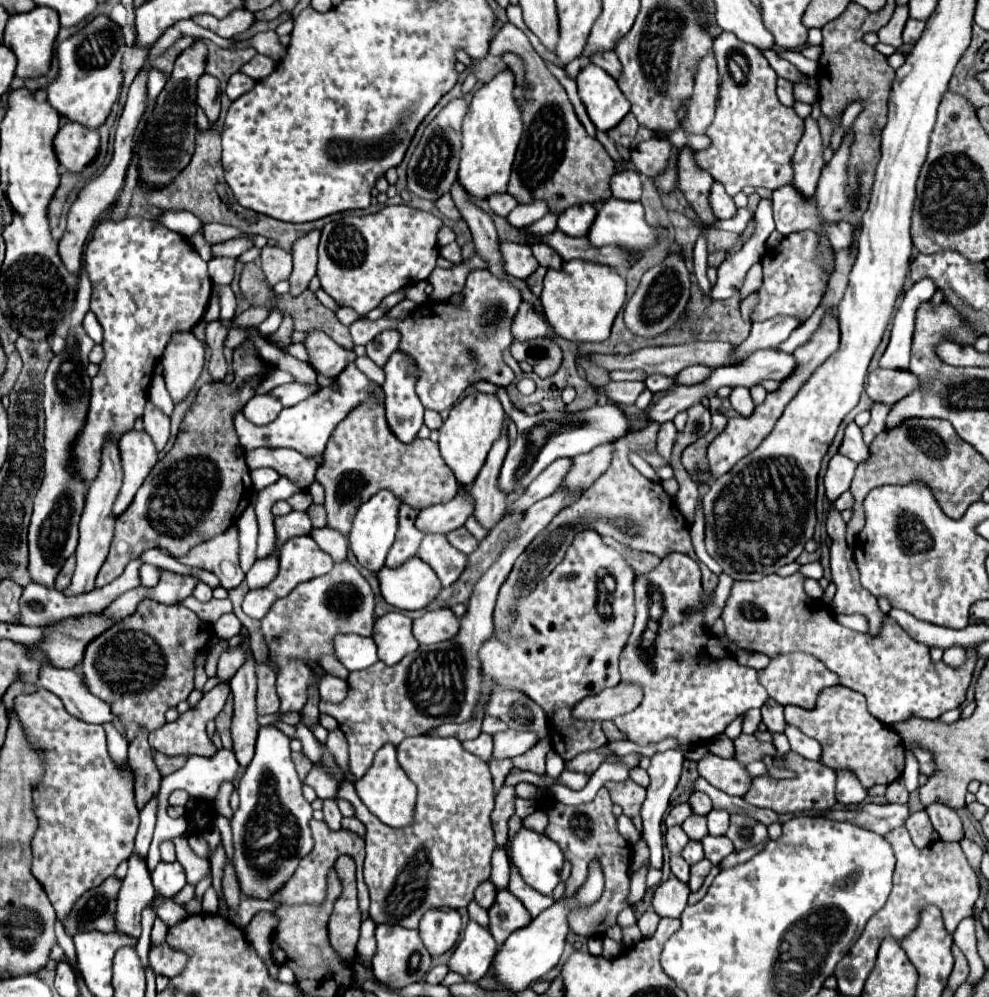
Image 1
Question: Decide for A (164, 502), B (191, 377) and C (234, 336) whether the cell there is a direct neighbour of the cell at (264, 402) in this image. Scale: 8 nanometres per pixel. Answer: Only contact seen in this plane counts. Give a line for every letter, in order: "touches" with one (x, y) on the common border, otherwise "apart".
A: touches (247, 402)
B: apart
C: apart

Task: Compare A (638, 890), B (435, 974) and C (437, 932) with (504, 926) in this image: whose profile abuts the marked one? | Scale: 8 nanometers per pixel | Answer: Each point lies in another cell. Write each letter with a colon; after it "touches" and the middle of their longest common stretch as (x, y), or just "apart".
A: apart
B: apart
C: apart

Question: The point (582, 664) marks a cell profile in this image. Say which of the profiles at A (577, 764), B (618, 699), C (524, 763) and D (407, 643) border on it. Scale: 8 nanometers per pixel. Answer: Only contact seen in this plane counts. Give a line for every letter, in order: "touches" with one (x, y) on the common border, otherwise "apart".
A: touches (584, 751)
B: touches (587, 696)
C: touches (551, 742)
D: apart

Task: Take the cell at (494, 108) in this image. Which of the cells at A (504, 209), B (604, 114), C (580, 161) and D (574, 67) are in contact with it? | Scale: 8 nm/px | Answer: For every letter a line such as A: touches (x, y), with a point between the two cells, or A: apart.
A: touches (496, 193)
B: apart
C: touches (520, 137)
D: apart

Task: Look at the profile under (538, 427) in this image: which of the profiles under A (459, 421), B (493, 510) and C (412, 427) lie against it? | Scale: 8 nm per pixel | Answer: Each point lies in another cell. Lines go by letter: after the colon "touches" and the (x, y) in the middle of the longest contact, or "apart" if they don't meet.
A: touches (502, 403)
B: touches (499, 474)
C: apart

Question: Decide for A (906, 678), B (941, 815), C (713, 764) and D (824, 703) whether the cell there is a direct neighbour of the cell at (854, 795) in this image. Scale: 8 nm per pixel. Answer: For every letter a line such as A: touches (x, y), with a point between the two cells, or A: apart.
A: apart
B: apart
C: apart
D: touches (855, 777)

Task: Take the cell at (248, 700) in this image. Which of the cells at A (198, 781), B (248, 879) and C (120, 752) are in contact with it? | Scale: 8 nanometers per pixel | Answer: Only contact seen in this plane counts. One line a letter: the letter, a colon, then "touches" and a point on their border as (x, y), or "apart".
A: touches (236, 757)
B: touches (254, 747)
C: apart

